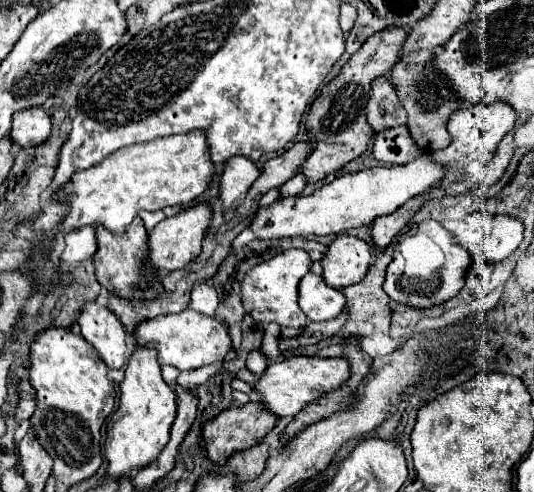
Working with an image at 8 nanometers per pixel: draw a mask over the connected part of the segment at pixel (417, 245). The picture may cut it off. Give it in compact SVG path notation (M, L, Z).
M422 221L408 229L394 247L394 259L386 271L386 295L410 307L432 307L456 297L464 287L464 273L470 265L468 251L456 243L456 237L438 221Z

